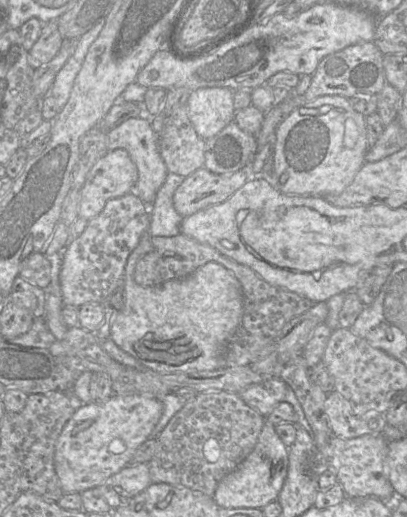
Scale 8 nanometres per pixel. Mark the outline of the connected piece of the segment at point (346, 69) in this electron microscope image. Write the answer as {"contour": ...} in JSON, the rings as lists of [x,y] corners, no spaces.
{"contour":[[[360,42],[324,57],[312,74],[312,80],[308,89],[301,95],[295,94],[293,90],[291,90],[291,95],[281,102],[282,119],[277,124],[277,127],[292,111],[320,96],[341,95],[350,98],[356,94],[378,94],[386,83],[383,56],[384,54],[373,42]]]}

